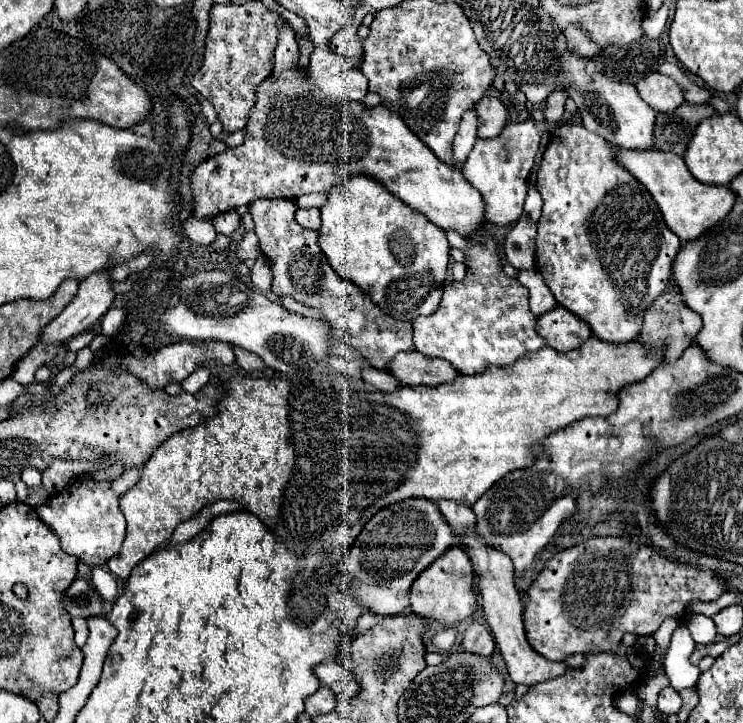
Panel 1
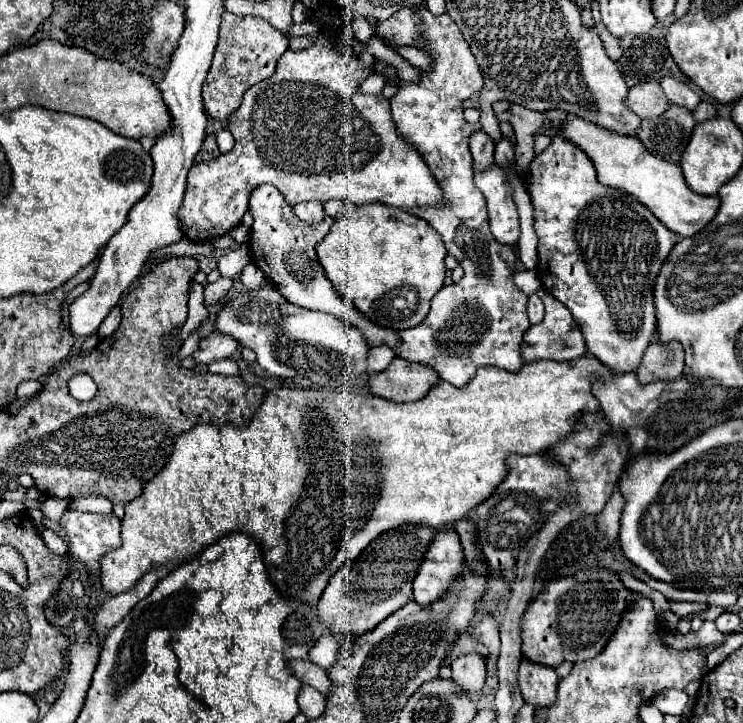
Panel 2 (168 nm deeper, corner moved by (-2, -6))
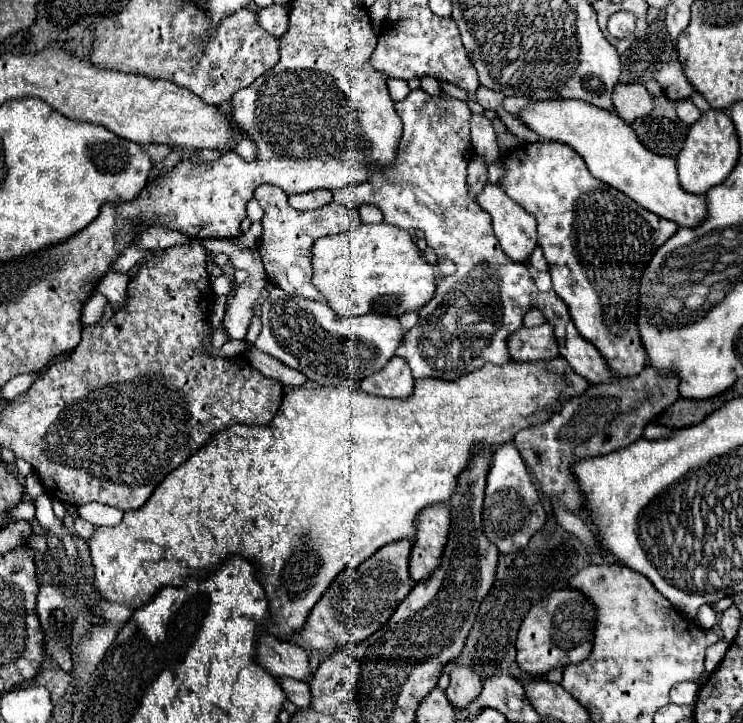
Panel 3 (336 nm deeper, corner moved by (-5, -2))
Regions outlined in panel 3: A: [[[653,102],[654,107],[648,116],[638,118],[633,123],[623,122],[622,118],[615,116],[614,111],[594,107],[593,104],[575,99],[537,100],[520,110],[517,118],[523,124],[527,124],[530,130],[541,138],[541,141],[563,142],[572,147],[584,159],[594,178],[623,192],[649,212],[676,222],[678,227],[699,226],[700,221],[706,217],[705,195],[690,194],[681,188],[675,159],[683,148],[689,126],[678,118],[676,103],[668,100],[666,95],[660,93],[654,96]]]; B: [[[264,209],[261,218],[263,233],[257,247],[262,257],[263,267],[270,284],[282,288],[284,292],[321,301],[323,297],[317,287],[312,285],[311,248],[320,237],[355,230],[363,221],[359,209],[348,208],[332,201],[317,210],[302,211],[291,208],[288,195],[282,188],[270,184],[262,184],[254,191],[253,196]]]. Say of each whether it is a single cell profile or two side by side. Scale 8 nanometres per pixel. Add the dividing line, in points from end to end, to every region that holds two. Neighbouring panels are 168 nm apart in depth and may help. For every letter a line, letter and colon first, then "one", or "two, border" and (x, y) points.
A: two, border (631, 123), (630, 126), (634, 135), (647, 149), (662, 156), (674, 158)
B: one

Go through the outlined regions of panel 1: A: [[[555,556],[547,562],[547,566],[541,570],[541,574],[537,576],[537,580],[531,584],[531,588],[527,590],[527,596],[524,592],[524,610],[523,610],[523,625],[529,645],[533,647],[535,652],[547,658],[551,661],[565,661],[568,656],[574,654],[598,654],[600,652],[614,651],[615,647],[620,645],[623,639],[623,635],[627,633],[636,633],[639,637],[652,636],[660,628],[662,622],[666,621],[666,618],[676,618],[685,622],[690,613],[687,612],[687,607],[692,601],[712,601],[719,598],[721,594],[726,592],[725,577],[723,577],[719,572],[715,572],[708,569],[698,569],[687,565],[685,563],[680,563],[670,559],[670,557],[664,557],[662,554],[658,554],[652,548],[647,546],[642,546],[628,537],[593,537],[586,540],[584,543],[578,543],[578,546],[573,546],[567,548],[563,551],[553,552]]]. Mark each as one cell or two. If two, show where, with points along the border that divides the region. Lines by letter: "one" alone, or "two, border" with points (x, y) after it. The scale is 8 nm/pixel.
A: one

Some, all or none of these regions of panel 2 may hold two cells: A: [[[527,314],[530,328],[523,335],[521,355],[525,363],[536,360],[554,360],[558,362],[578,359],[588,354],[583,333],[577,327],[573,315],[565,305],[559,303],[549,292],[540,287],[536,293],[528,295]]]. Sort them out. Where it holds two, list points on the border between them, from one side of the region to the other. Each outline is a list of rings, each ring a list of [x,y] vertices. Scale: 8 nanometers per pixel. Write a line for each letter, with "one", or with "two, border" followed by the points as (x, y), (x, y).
A: two, border (536, 293), (543, 302), (543, 319), (532, 325)

